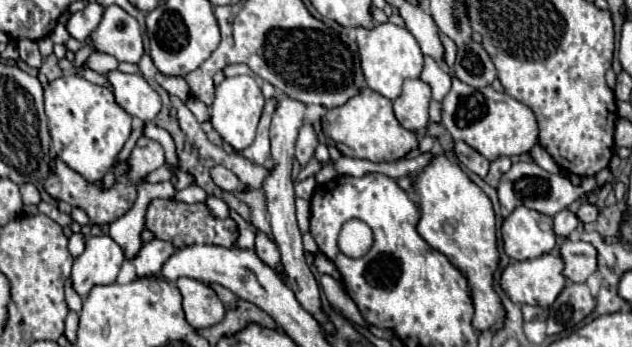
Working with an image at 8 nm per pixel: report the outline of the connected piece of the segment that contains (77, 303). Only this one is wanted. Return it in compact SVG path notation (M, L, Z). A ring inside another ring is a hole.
M71 279L65 281L65 301L67 301L69 309L73 309L73 311L79 311L81 305L83 305L83 299L75 293L75 289L73 289L73 285L71 285Z

